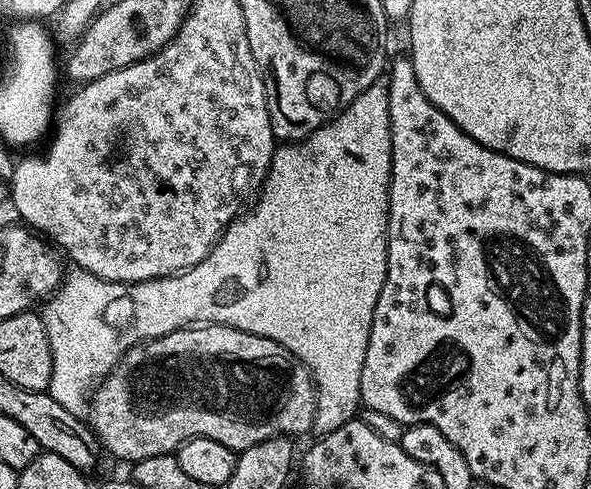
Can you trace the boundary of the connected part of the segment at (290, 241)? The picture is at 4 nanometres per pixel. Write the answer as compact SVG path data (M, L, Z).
M378 82L363 90L359 98L310 136L282 143L274 151L269 173L255 203L221 233L221 239L203 262L186 272L134 284L111 282L80 270L68 273L61 284L71 288L69 296L75 296L81 308L75 310L77 314L55 314L55 322L43 322L47 342L51 342L51 398L55 398L59 406L71 410L71 414L84 417L97 385L138 344L180 328L229 320L232 328L271 338L298 356L313 373L313 385L317 388L312 431L324 434L339 430L339 426L354 419L358 415L357 408L362 407L363 358L367 354L375 302L387 274L390 178L389 89Z

